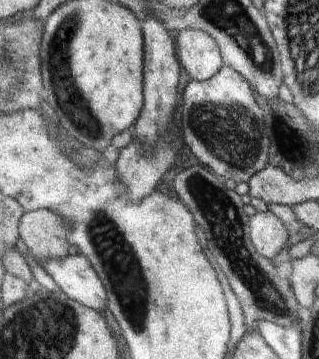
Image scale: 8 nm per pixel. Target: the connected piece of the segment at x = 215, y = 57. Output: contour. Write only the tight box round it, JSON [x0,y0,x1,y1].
[175,29,224,81]

